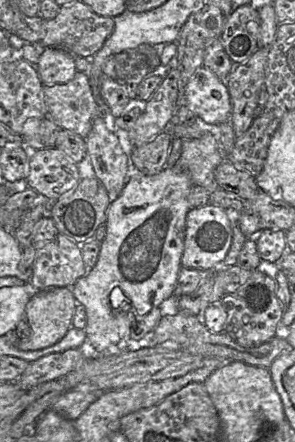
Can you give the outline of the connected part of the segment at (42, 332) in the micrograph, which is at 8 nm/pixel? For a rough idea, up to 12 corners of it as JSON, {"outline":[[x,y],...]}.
{"outline":[[70,287],[34,291],[25,310],[31,334],[17,348],[41,350],[72,326]]}

